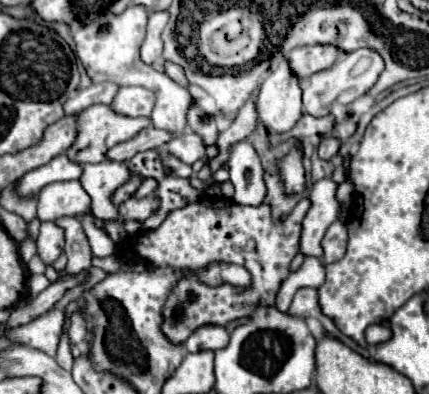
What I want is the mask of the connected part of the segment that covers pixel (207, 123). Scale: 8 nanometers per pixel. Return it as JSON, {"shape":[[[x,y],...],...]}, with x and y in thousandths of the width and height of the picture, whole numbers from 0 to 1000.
{"shape":[[[448,251],[434,297],[438,297],[438,327],[452,332],[457,343],[466,343],[466,353],[471,353],[471,363],[476,363],[480,373],[490,373],[490,368],[503,363],[503,353],[508,353],[503,302],[499,302],[499,292],[480,287],[480,282],[466,272],[462,251]]]}

